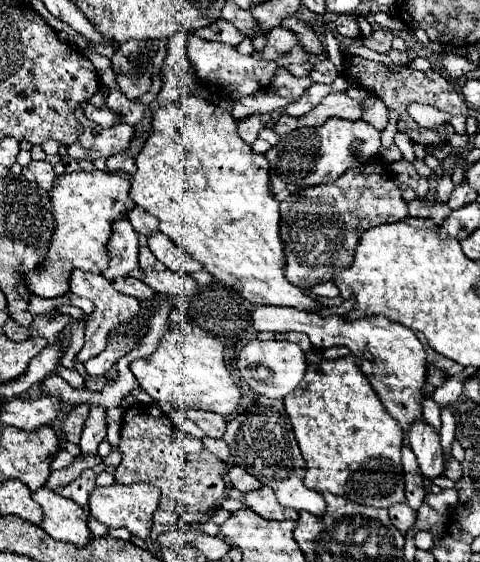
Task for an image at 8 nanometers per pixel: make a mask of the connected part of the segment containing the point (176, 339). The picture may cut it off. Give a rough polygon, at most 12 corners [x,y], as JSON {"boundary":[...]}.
{"boundary":[[168,328],[130,370],[174,408],[230,418],[242,400],[220,338]]}

